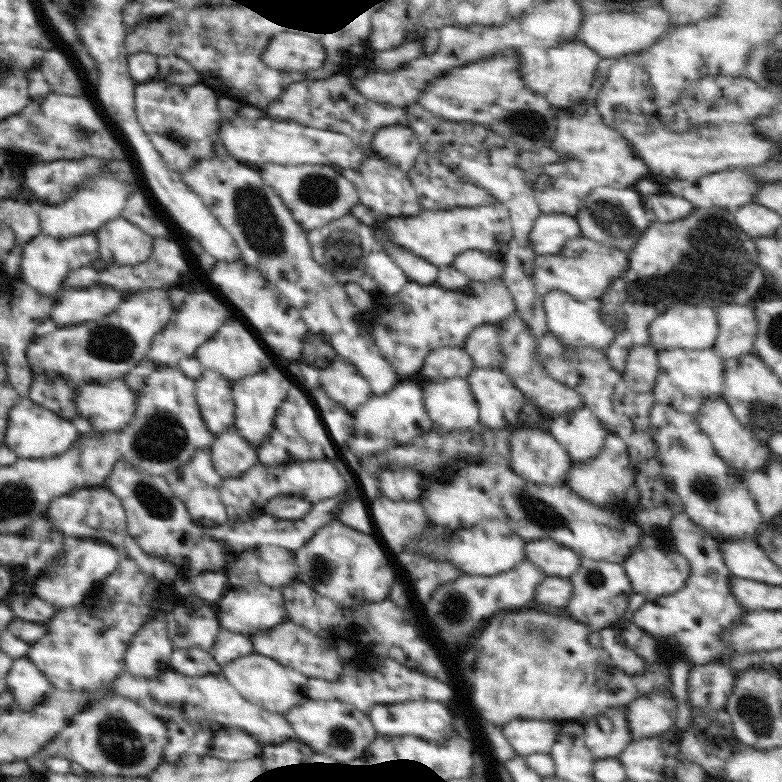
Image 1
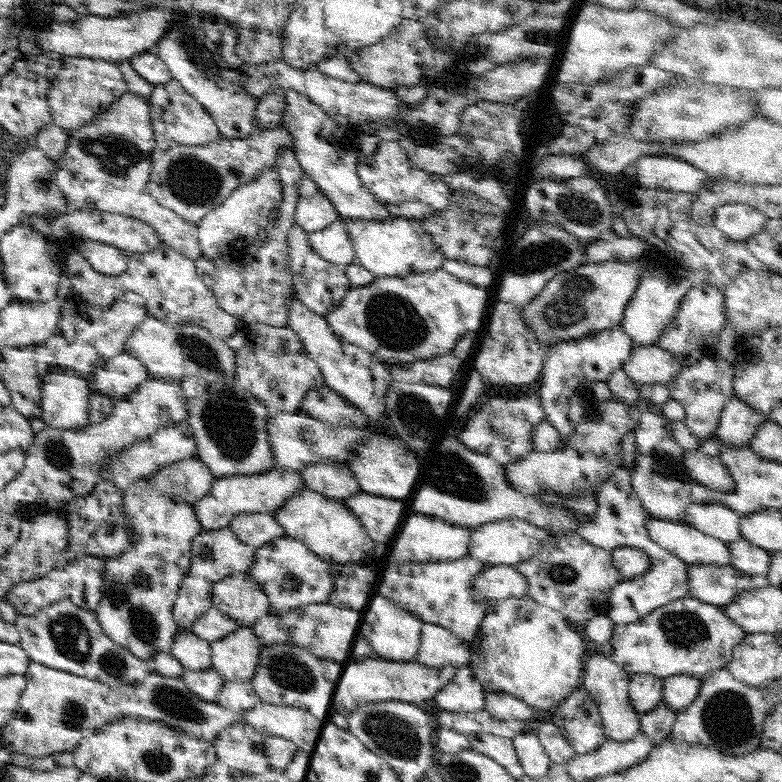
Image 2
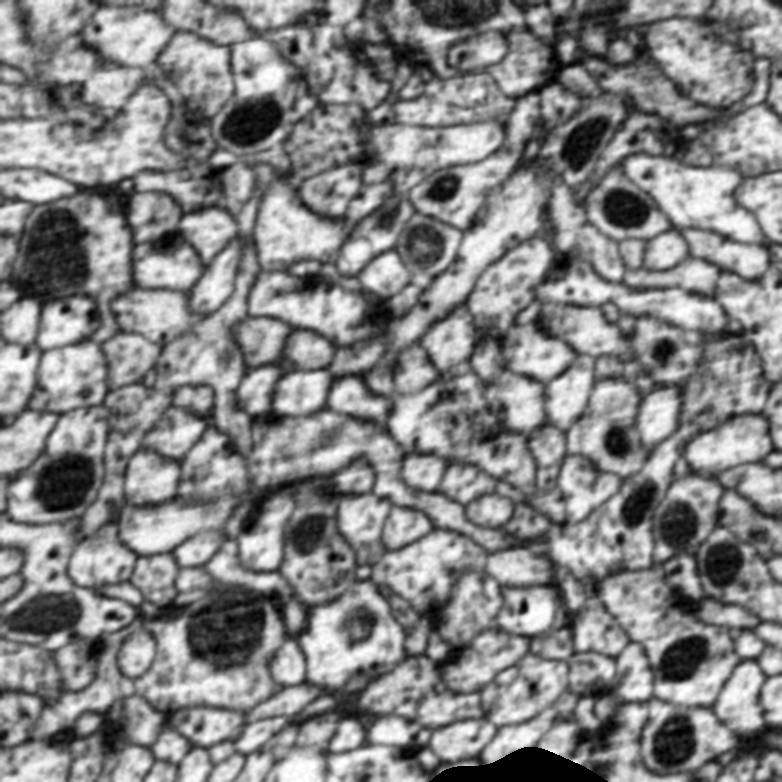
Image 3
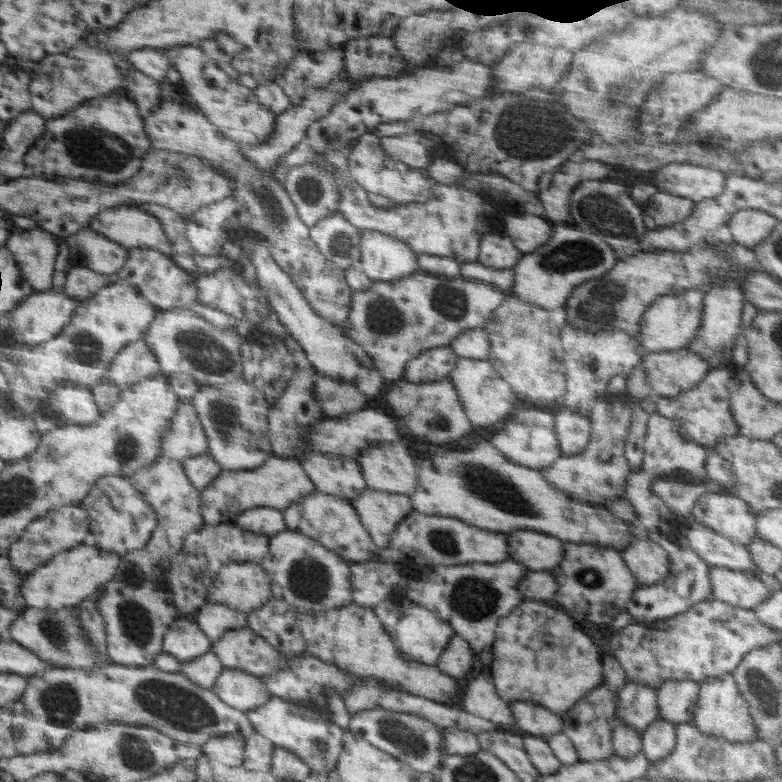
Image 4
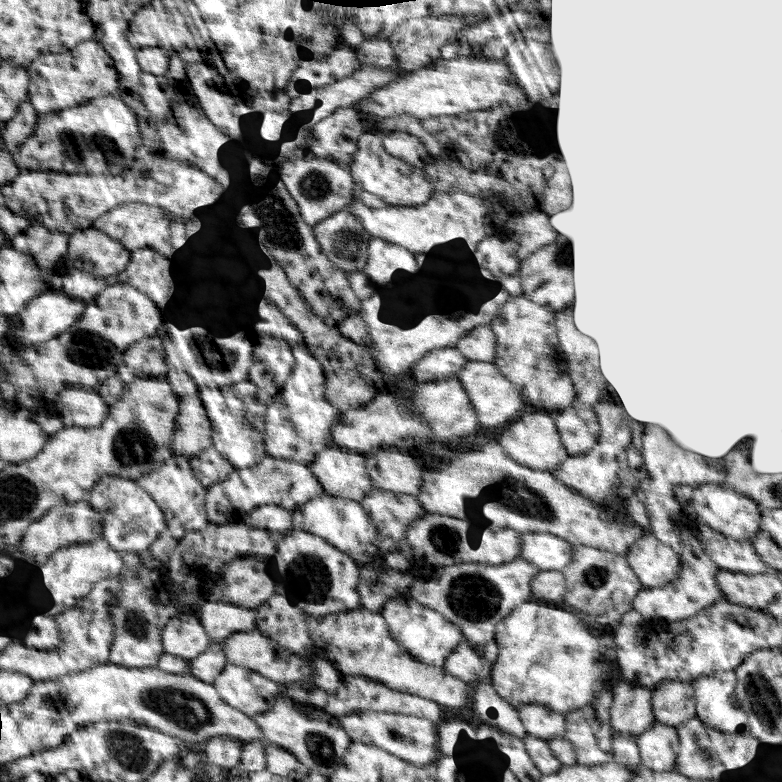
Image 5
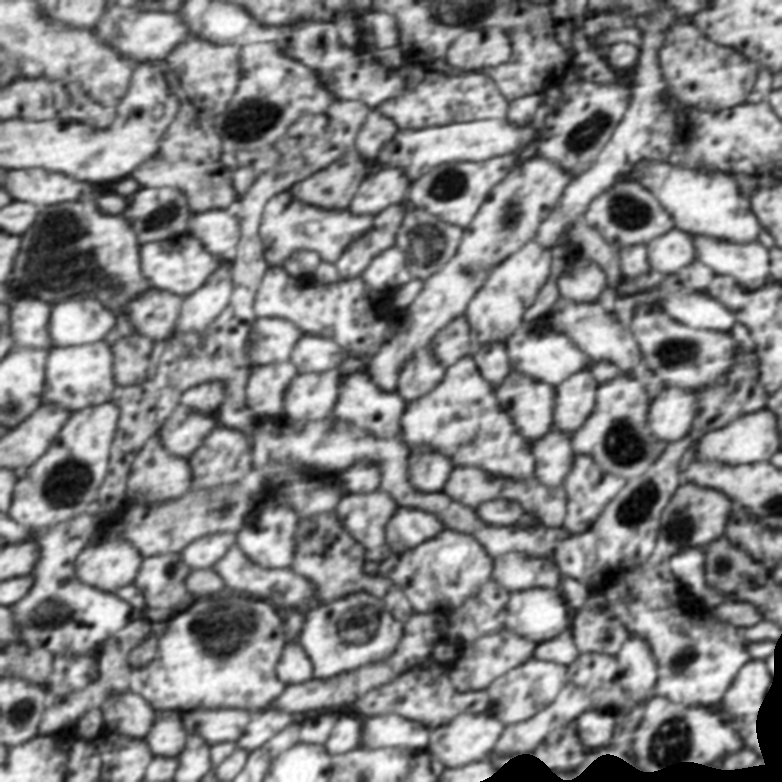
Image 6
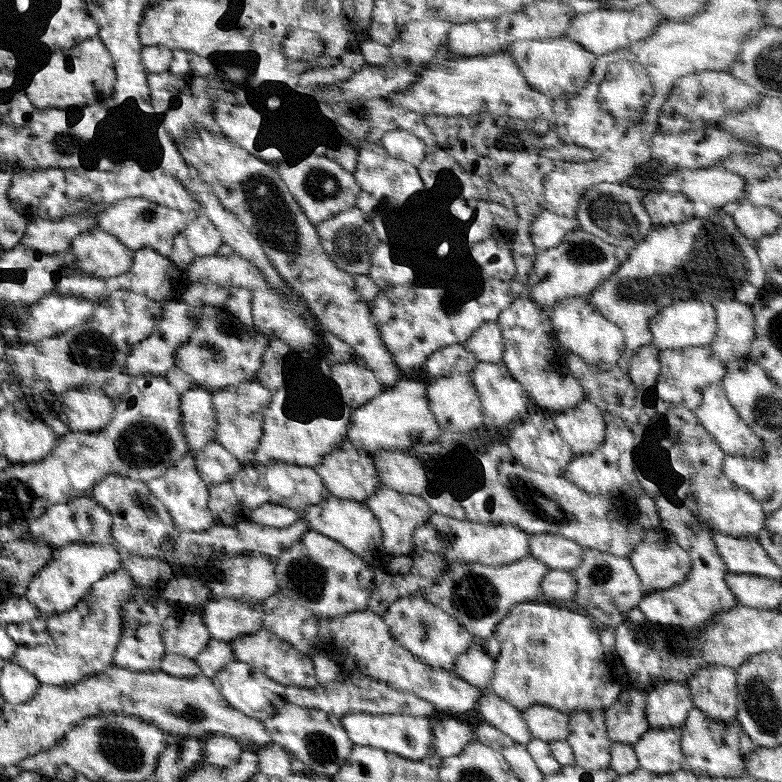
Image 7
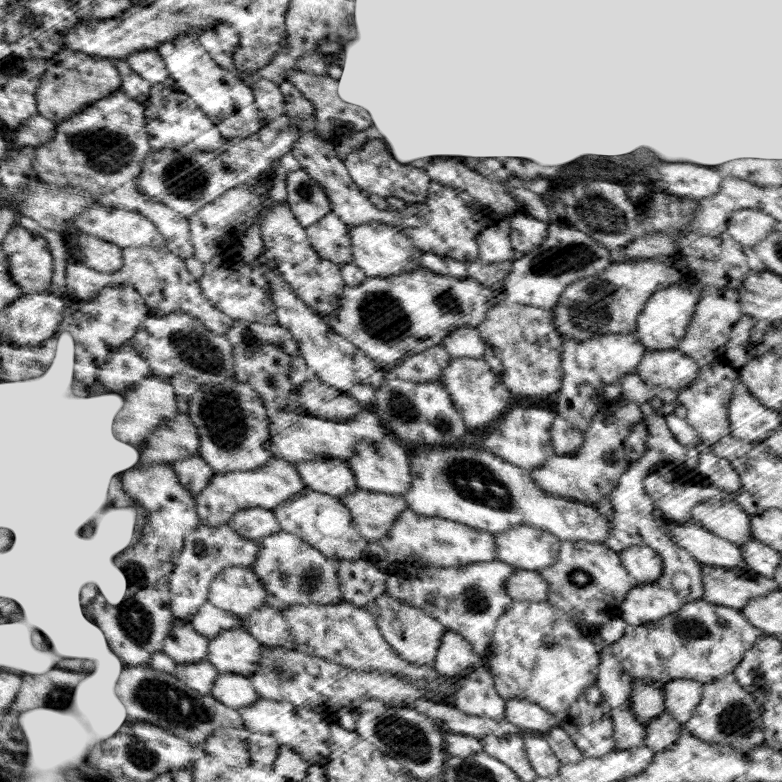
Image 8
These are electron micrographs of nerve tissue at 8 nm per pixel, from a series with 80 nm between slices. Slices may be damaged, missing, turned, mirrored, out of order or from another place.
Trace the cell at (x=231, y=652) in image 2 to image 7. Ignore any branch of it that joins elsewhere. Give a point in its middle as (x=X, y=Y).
(x=278, y=660)

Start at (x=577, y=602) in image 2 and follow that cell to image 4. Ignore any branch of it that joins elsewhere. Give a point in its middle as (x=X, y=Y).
(x=593, y=583)

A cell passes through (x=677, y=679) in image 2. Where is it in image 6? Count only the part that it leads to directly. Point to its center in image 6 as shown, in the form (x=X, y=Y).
(x=128, y=714)

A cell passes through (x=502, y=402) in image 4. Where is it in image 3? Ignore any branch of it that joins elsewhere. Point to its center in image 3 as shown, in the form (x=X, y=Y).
(x=254, y=395)

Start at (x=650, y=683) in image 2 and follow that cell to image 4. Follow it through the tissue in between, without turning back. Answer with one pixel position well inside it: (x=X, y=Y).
(x=637, y=706)

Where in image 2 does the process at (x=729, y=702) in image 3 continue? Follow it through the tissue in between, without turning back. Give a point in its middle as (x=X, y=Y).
(x=1, y=699)

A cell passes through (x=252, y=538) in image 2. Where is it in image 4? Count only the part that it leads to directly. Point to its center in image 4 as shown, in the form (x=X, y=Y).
(x=263, y=521)

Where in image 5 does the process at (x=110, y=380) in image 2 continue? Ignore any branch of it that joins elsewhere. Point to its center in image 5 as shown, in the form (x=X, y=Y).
(x=147, y=359)

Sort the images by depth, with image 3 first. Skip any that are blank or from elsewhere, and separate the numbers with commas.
3, 6, 1, 7, 5, 4, 8, 2

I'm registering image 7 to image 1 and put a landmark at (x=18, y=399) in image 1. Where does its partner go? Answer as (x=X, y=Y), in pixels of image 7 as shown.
(x=8, y=405)

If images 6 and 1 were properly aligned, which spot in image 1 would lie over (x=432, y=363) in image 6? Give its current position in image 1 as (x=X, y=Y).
(x=337, y=370)

